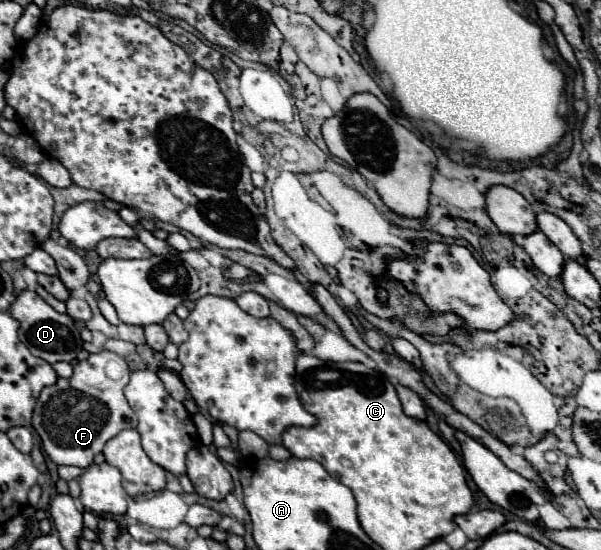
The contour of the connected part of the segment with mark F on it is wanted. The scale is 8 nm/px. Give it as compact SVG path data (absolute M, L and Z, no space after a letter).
M99 351L77 363L69 379L59 377L55 385L41 391L31 425L39 433L43 449L55 465L89 467L111 437L123 429L137 427L137 415L123 395L129 373L123 357L111 351Z

